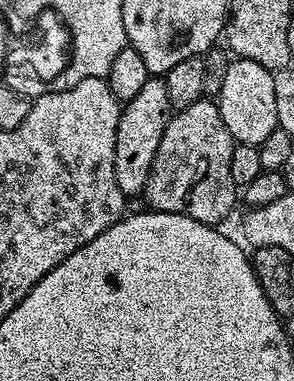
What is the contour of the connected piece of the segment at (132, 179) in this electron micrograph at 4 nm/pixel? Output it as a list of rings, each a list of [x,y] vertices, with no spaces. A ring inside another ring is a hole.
[[[151,78],[135,98],[124,101],[115,134],[115,182],[119,182],[119,190],[123,190],[126,198],[140,197],[144,193],[151,174],[151,162],[155,162],[155,150],[159,150],[163,130],[167,130],[167,122],[174,111],[171,98],[167,98],[167,86],[161,78]]]

